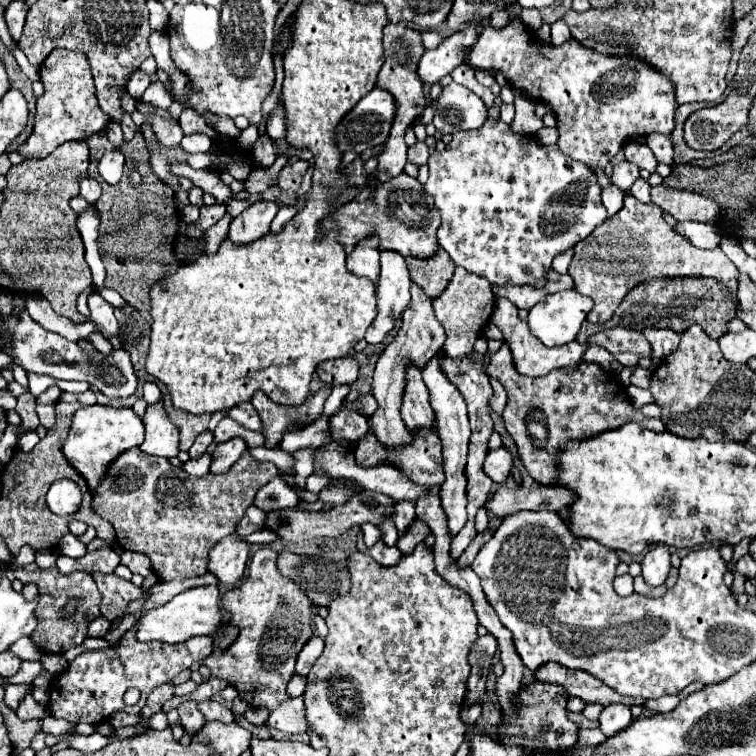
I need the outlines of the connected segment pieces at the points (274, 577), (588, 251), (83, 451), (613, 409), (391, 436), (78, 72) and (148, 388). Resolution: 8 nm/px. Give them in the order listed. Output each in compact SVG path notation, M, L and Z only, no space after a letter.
M258 549L252 557L248 577L240 587L224 593L222 607L230 615L230 623L238 629L238 635L224 651L220 645L214 645L212 655L208 655L204 663L212 677L230 683L250 707L268 709L270 715L266 725L270 729L296 735L306 731L304 703L302 697L290 697L286 685L294 675L294 663L300 649L314 633L310 613L312 603L296 583L280 575L276 557L278 553L272 549Z
M632 195L624 197L624 207L610 219L606 219L600 227L596 227L586 239L576 243L574 257L570 263L570 277L574 279L574 289L582 295L588 295L594 301L592 311L588 313L590 323L606 323L622 297L642 281L650 279L676 279L676 277L712 277L716 279L728 293L728 297L738 303L738 269L732 261L722 253L720 247L708 251L694 247L686 237L682 237L672 225L664 221L664 211L654 203L642 203Z
M96 403L92 407L82 407L80 411L74 413L72 427L64 443L64 455L68 455L68 461L76 465L76 471L84 475L88 487L94 489L100 477L104 475L108 463L112 463L112 459L120 455L120 451L132 449L142 441L144 441L144 425L132 407L110 407Z
M502 343L498 353L490 357L488 375L496 377L508 393L508 403L502 413L506 429L518 445L522 465L530 477L542 485L556 483L558 455L568 441L584 441L604 431L618 429L630 421L656 433L666 431L660 419L644 417L632 407L618 375L600 369L596 363L586 363L580 371L568 371L564 367L554 369L544 377L524 377L516 371L508 343Z
M415 283L410 287L411 301L410 305L402 313L402 327L394 335L392 343L384 347L384 351L378 357L374 377L372 377L372 395L378 403L378 409L370 417L370 429L374 435L380 437L384 445L402 445L410 441L410 435L406 431L406 425L400 417L400 403L402 403L402 393L404 393L404 359L416 359L420 363L420 369L424 363L442 349L444 345L444 327L434 315L432 299Z
M54 49L40 67L40 81L44 83L44 95L36 101L34 129L18 147L18 153L22 153L24 159L46 159L64 141L82 141L108 127L110 117L98 105L94 77L84 55L68 49Z
M146 381L146 383L144 383L144 399L146 399L148 405L156 403L160 395L162 395L162 393L160 393L160 389L158 389L158 385L156 385L154 381Z

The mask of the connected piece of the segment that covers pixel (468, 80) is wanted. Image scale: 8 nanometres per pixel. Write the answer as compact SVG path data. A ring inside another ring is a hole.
M462 63L462 65L458 65L456 71L452 71L450 75L452 75L452 79L454 79L456 83L460 83L460 85L468 87L470 91L474 91L476 95L480 95L480 99L484 99L484 103L488 103L488 107L492 107L494 95L492 95L492 91L490 91L488 87L484 87L484 85L480 85L480 83L476 81L472 67L468 67L466 63Z

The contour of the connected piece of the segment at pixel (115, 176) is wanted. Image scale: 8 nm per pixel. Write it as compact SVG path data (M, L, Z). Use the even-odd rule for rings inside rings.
M118 150L112 153L103 156L99 162L98 170L107 183L115 185L123 175L125 158Z

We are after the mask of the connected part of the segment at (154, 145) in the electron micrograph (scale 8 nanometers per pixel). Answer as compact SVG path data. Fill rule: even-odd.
M150 121L142 123L140 129L142 129L142 135L144 135L146 143L148 143L150 165L152 165L152 171L156 173L156 177L158 177L162 183L170 185L176 193L188 191L188 185L192 185L192 183L190 183L186 177L174 175L174 173L172 173L172 165L174 165L174 161L186 163L186 159L188 159L190 153L186 153L182 147L166 147L166 145L162 145L162 143L158 141L158 137L156 137Z

